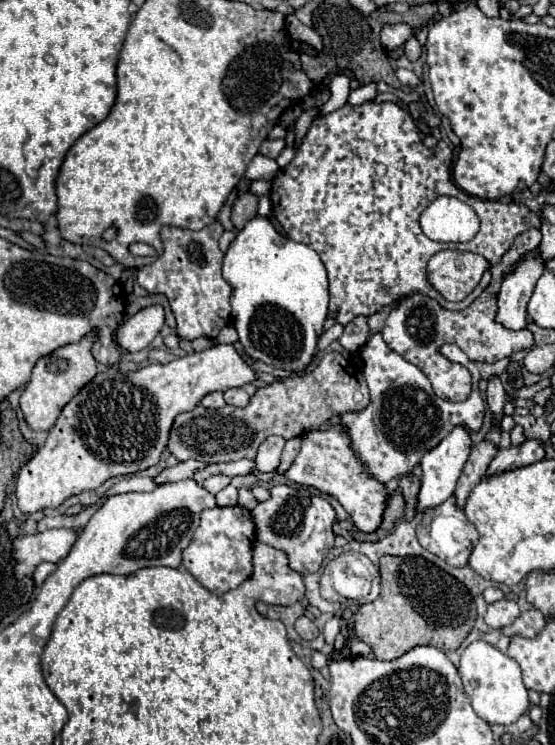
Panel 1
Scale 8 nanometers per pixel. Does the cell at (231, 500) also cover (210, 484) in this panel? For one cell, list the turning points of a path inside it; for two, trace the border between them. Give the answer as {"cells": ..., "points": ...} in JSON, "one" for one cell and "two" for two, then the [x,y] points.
{"cells":"two","points":[[215,495],[217,494],[217,492],[220,492],[221,490],[223,490],[223,488],[226,488],[231,483]]}

